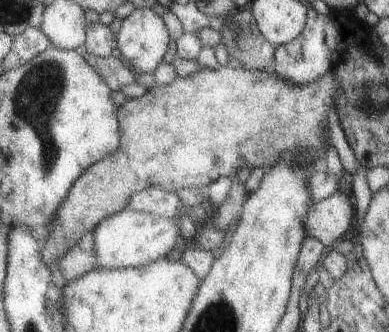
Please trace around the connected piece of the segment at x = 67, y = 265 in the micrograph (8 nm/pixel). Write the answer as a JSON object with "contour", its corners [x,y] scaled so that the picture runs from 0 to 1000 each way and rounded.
{"contour":[[[224,699],[219,711],[157,783],[149,807],[170,849],[219,831],[229,816],[249,810],[249,765],[244,765],[244,711]]]}

